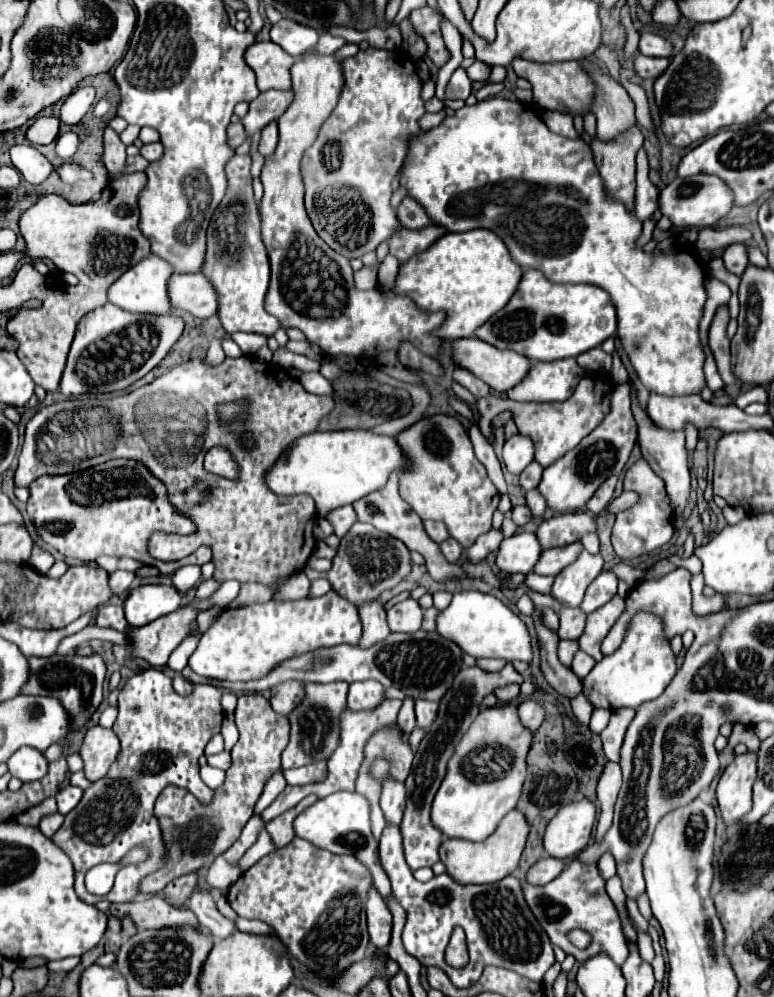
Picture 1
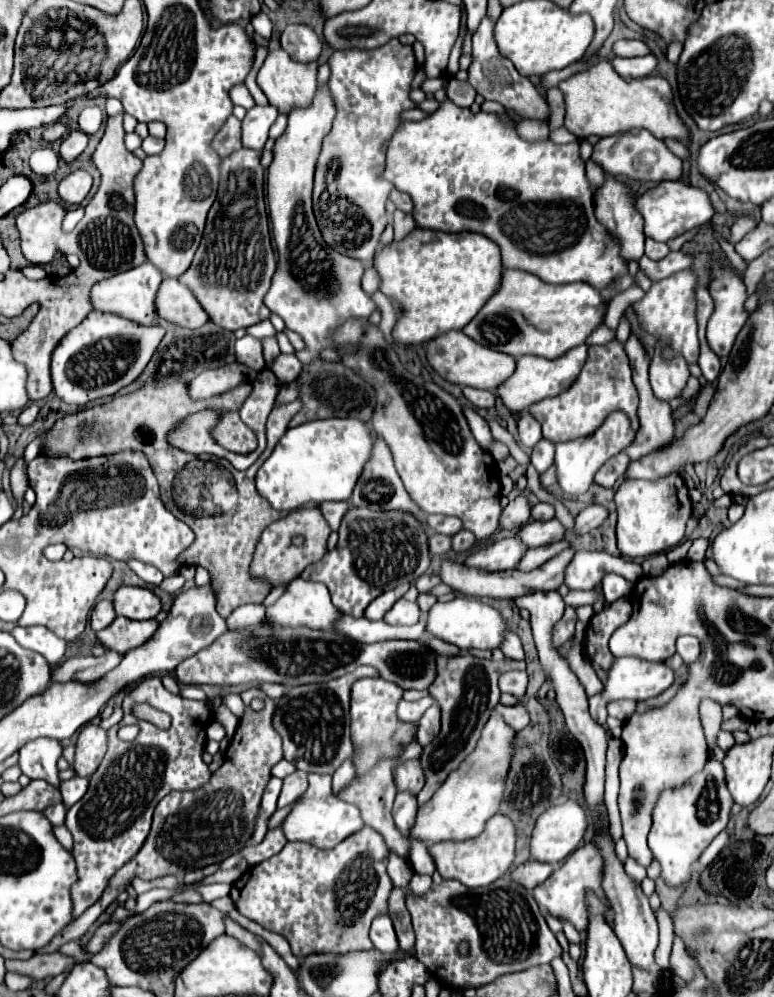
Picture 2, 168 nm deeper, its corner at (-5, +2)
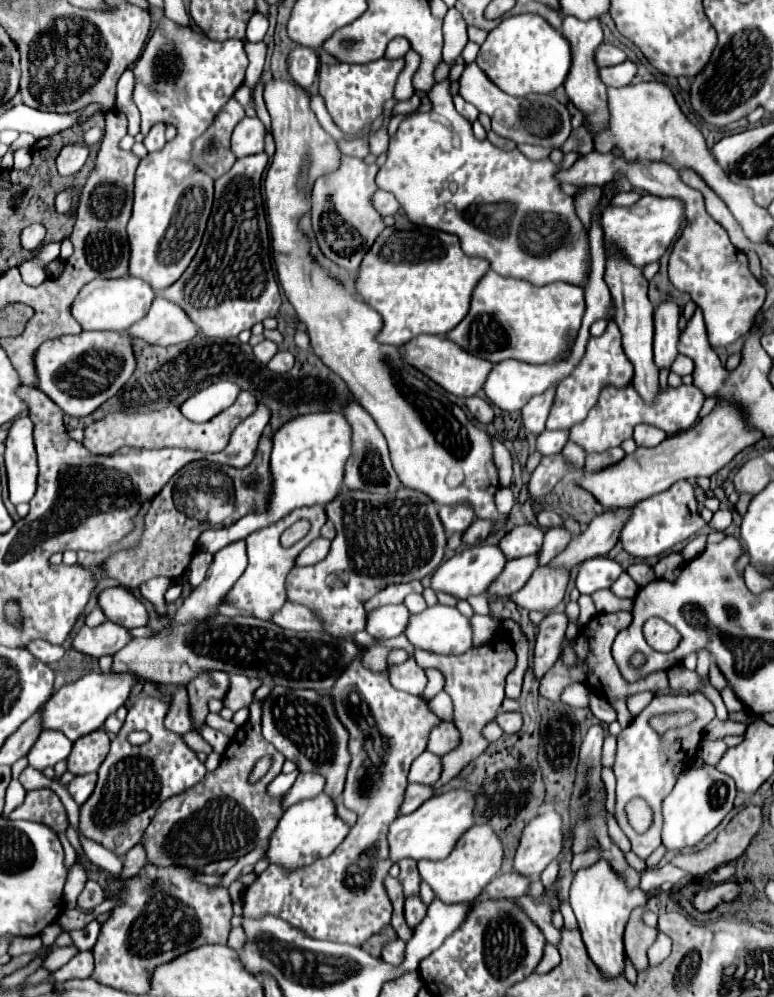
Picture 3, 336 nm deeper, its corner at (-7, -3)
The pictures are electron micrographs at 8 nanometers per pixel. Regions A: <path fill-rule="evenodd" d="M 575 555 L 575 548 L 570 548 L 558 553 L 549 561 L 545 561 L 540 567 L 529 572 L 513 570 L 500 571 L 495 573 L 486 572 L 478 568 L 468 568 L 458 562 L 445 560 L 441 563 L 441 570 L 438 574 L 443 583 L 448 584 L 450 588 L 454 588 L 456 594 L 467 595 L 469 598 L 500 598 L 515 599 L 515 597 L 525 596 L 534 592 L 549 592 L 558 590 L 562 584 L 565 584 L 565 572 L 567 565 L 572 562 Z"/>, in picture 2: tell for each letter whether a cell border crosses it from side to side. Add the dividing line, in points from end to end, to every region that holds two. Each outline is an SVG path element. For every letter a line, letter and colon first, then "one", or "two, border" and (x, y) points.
A: one

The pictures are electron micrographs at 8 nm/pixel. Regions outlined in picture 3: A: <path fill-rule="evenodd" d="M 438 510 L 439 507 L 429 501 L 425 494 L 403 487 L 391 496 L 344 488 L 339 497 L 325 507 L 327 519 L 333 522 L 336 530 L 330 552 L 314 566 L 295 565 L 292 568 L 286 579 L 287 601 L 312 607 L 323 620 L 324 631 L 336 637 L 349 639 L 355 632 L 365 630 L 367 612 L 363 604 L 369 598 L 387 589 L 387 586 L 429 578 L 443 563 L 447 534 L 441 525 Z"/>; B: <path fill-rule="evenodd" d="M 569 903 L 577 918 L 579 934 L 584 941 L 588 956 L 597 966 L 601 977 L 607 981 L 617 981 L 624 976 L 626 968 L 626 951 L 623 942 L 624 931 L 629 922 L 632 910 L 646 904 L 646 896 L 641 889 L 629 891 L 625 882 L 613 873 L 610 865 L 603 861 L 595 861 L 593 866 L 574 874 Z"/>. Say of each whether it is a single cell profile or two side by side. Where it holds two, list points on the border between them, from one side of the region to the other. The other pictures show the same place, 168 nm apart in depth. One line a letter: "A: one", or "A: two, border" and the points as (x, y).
A: one
B: one

